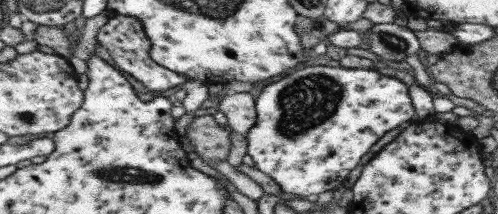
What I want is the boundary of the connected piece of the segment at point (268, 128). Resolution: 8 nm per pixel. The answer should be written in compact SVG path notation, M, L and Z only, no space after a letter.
M311 66L311 68L297 70L297 72L291 73L289 78L283 78L283 80L278 80L274 83L269 83L269 86L265 86L258 95L256 107L258 108L258 123L255 124L255 127L251 128L251 131L245 136L248 141L248 155L252 157L255 166L259 170L262 170L279 183L282 195L296 194L296 196L303 197L311 196L311 194L323 194L323 192L327 192L327 190L337 190L337 188L343 185L343 182L349 178L349 174L357 168L357 164L361 162L361 158L363 158L387 132L395 130L395 128L401 126L401 124L405 124L405 122L409 123L416 117L416 108L414 107L414 101L410 93L410 85L399 78L387 76L369 68L355 69L332 66Z

